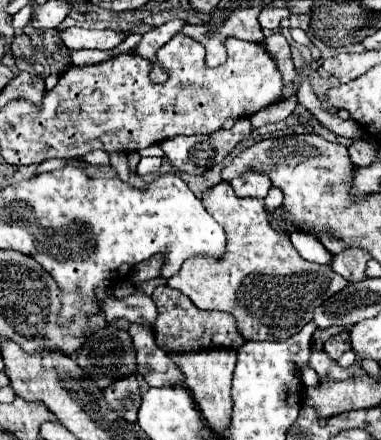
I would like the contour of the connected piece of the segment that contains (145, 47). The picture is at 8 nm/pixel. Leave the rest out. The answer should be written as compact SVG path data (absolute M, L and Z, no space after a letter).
M175 18L175 20L159 26L159 28L149 30L147 34L141 36L141 42L135 46L133 52L139 54L139 56L145 58L145 60L151 60L151 58L157 54L157 50L159 50L163 44L167 44L167 42L181 30L183 24L185 24L183 20L177 20L177 18Z

